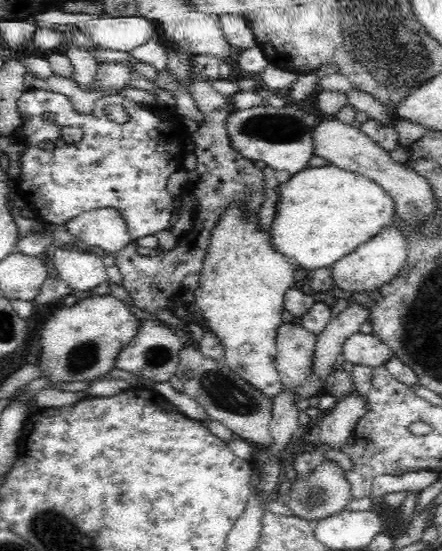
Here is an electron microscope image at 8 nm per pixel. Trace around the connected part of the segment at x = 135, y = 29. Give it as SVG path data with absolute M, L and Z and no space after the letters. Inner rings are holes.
M141 16L132 17L86 17L74 23L72 28L90 34L97 47L112 51L130 52L148 40L157 37L154 24Z

